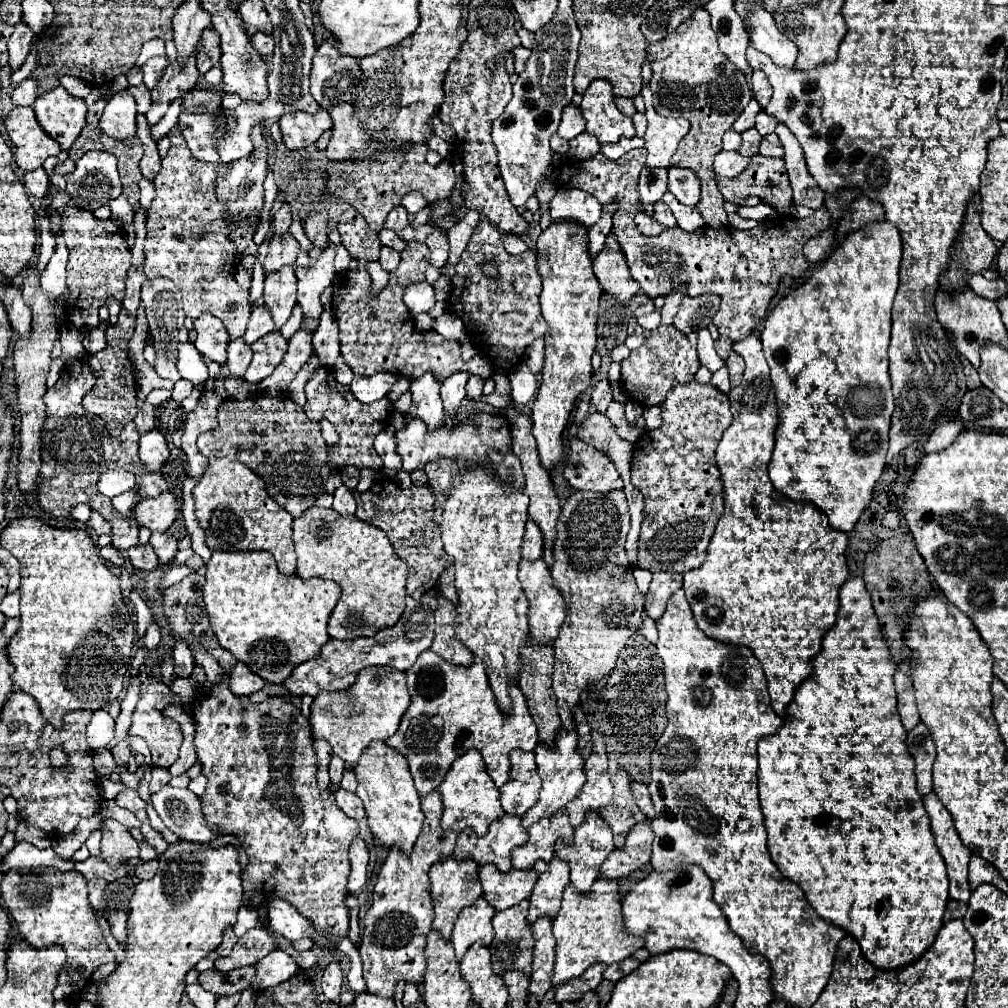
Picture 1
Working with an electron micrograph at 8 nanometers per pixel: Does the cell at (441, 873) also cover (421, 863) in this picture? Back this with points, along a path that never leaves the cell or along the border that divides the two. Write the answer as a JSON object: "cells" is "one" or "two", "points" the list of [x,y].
{"cells":"two","points":[[433,930],[432,922],[435,914],[429,893],[430,881],[428,872],[430,868],[434,867],[434,864],[453,855]]}

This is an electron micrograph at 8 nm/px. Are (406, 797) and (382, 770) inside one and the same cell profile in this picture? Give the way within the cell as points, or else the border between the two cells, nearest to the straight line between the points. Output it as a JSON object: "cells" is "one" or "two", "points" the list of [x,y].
{"cells":"one","points":[[395,797]]}

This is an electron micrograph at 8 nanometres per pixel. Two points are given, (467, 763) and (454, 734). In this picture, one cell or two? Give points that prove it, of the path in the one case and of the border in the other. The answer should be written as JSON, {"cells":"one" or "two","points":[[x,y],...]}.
{"cells":"two","points":[[444,778],[452,767],[454,760],[459,758],[461,753],[466,753],[471,749],[478,751],[482,755],[486,770],[491,778]]}

